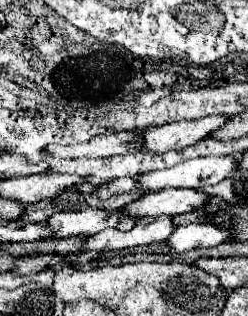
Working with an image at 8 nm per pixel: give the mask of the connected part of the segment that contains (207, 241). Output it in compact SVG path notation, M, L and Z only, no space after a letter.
M192 223L176 227L174 233L166 239L166 245L176 253L184 253L188 249L198 249L198 247L216 247L228 241L228 237L230 237L228 229L220 229L208 223L198 223L198 225Z

